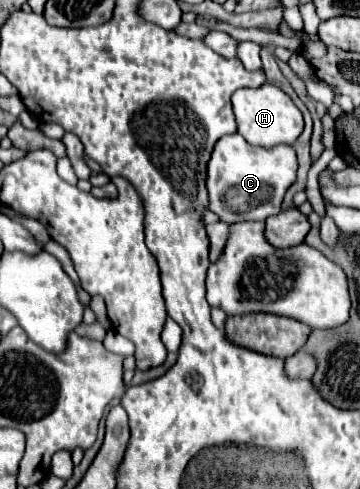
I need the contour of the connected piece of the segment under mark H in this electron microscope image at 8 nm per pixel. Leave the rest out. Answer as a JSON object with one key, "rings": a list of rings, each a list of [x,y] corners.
{"rings":[[[263,84],[259,88],[243,88],[233,94],[233,114],[237,120],[237,132],[253,146],[273,148],[279,144],[293,144],[303,130],[301,110],[293,100],[277,86]]]}

